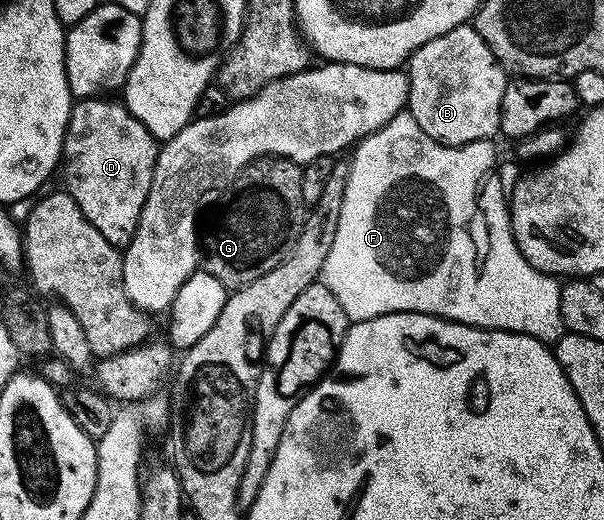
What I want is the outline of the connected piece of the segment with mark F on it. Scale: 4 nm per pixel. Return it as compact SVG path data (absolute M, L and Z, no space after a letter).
M405 110L398 113L389 124L382 126L377 132L371 132L355 145L351 153L352 160L348 164L346 178L346 194L342 194L342 210L338 214L338 228L334 230L334 242L330 252L326 254L322 283L328 287L330 294L338 298L342 310L349 321L369 320L395 312L421 312L427 316L440 316L443 320L453 320L459 324L469 324L475 328L497 328L503 332L521 332L533 336L549 346L555 345L566 329L560 317L561 281L555 275L539 272L518 250L516 239L512 233L512 217L508 215L506 184L500 181L496 173L496 148L492 140L479 140L459 146L439 144L430 138L414 122L411 112Z

